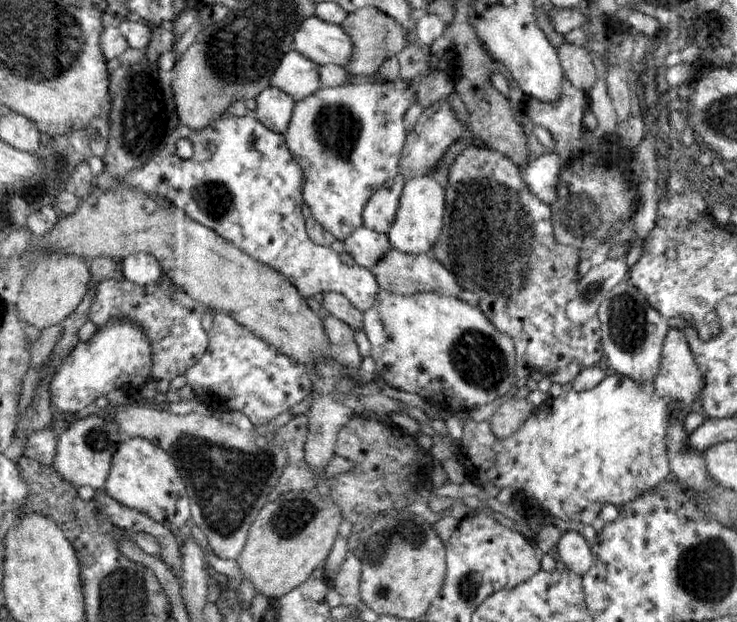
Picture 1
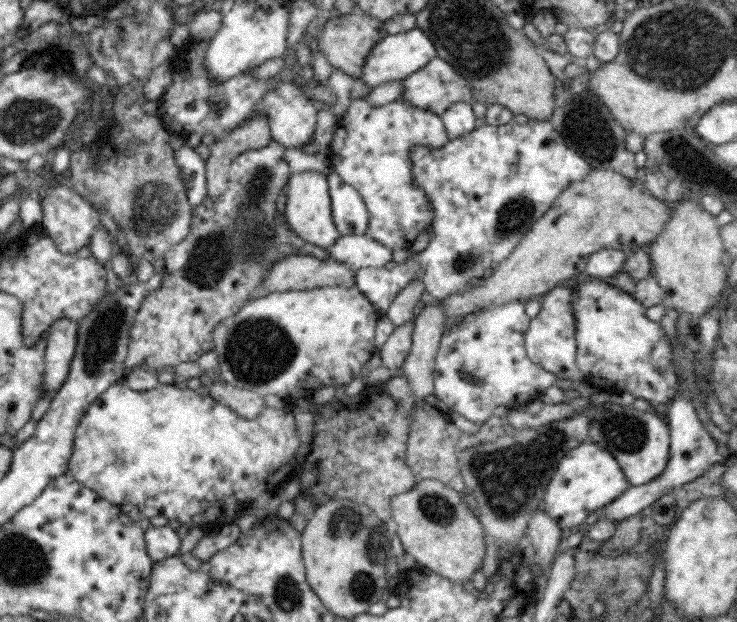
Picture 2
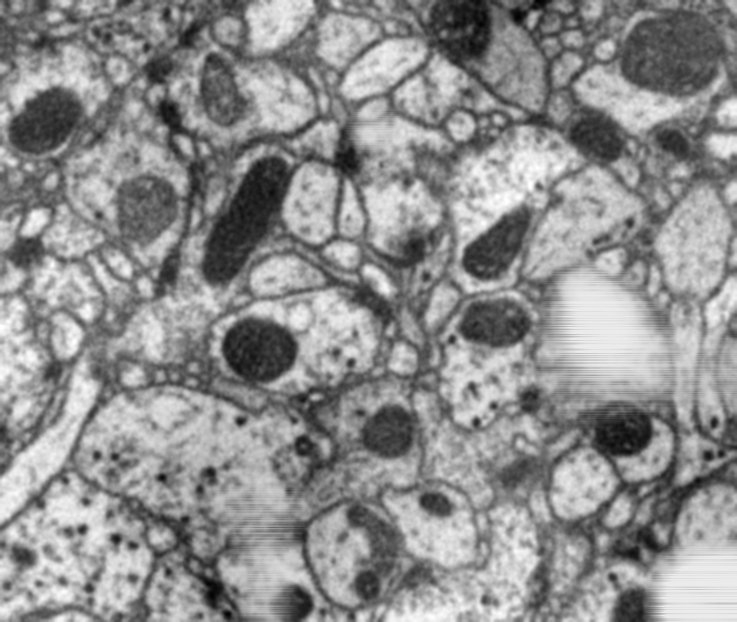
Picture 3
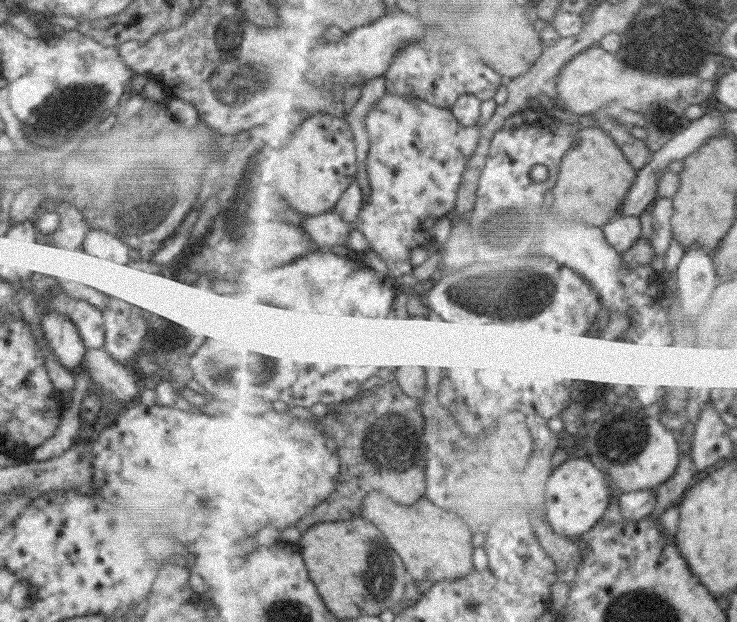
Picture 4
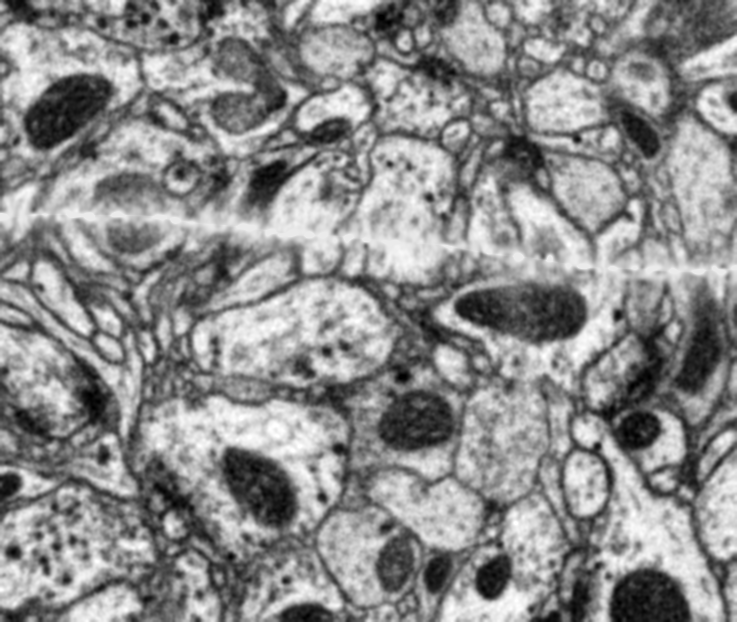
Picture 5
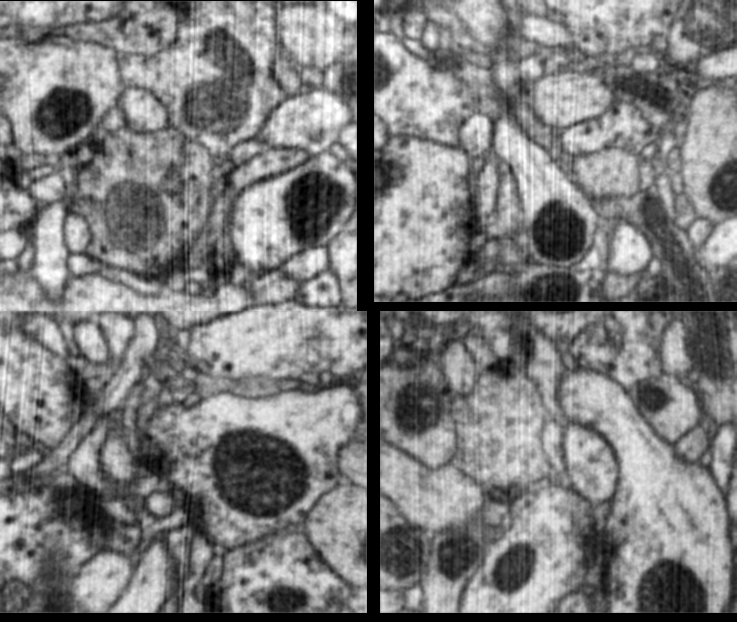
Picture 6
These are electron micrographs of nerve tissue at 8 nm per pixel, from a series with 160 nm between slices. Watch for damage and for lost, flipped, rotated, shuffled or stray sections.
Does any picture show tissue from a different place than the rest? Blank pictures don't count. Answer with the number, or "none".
none

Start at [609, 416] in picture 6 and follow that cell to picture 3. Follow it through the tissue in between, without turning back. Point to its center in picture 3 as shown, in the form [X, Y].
[631, 595]

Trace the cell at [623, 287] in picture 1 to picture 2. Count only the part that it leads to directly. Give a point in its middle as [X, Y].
[102, 346]

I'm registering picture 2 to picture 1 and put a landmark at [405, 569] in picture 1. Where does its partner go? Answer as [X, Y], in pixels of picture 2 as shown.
[335, 568]

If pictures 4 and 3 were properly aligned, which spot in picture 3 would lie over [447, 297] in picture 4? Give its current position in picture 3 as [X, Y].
[444, 324]

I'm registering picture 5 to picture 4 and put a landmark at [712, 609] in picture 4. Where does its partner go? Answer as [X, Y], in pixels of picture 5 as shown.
[711, 595]

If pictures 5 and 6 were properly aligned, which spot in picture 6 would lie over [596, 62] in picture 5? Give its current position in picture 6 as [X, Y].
[634, 51]

